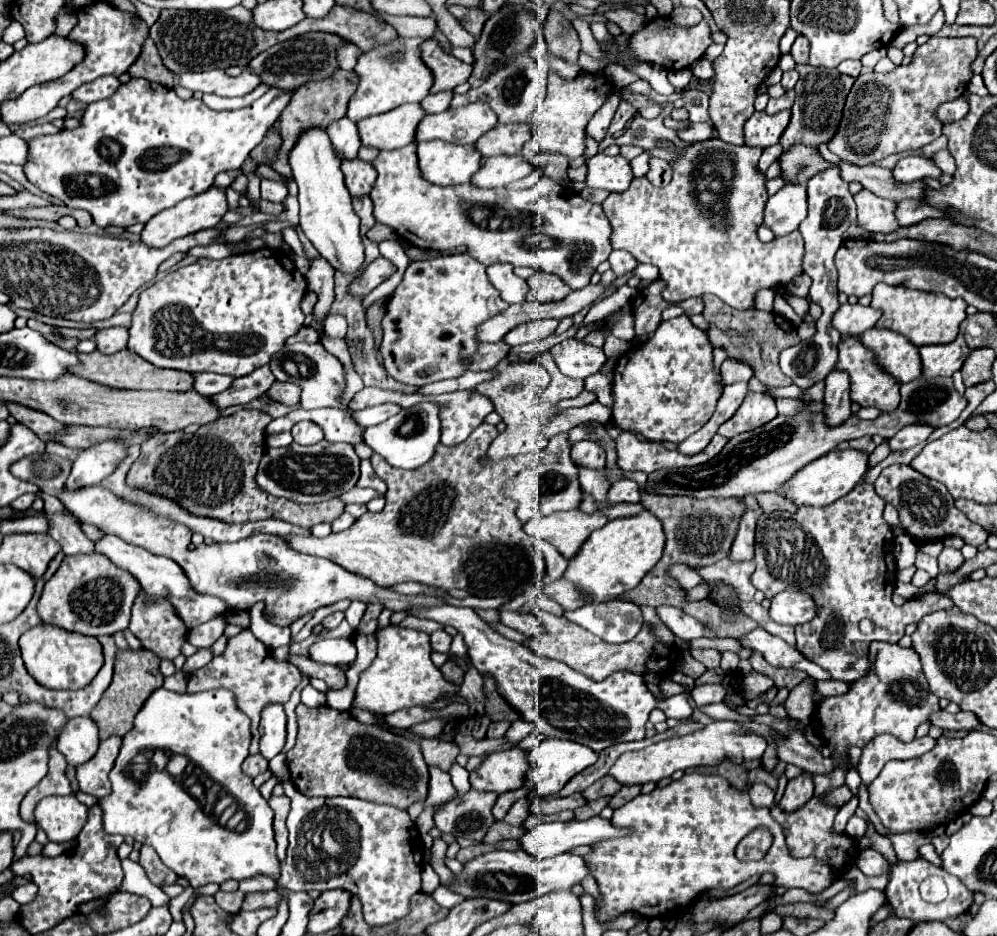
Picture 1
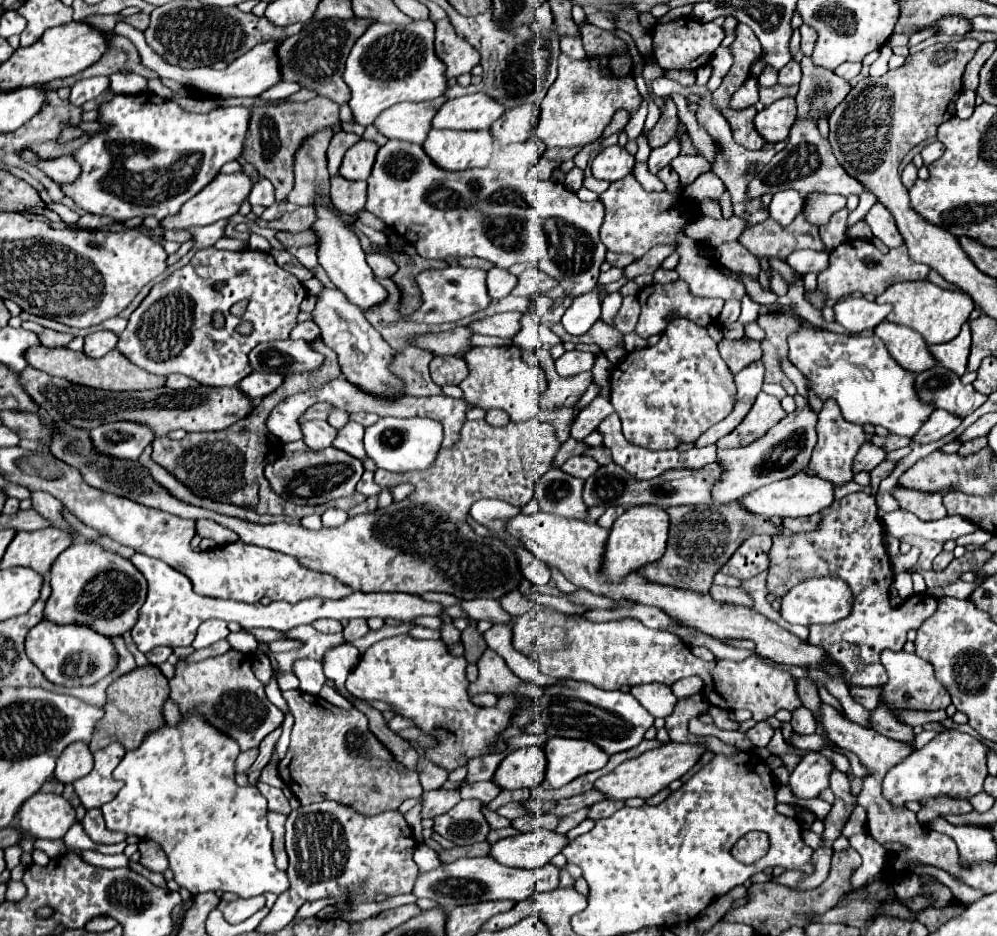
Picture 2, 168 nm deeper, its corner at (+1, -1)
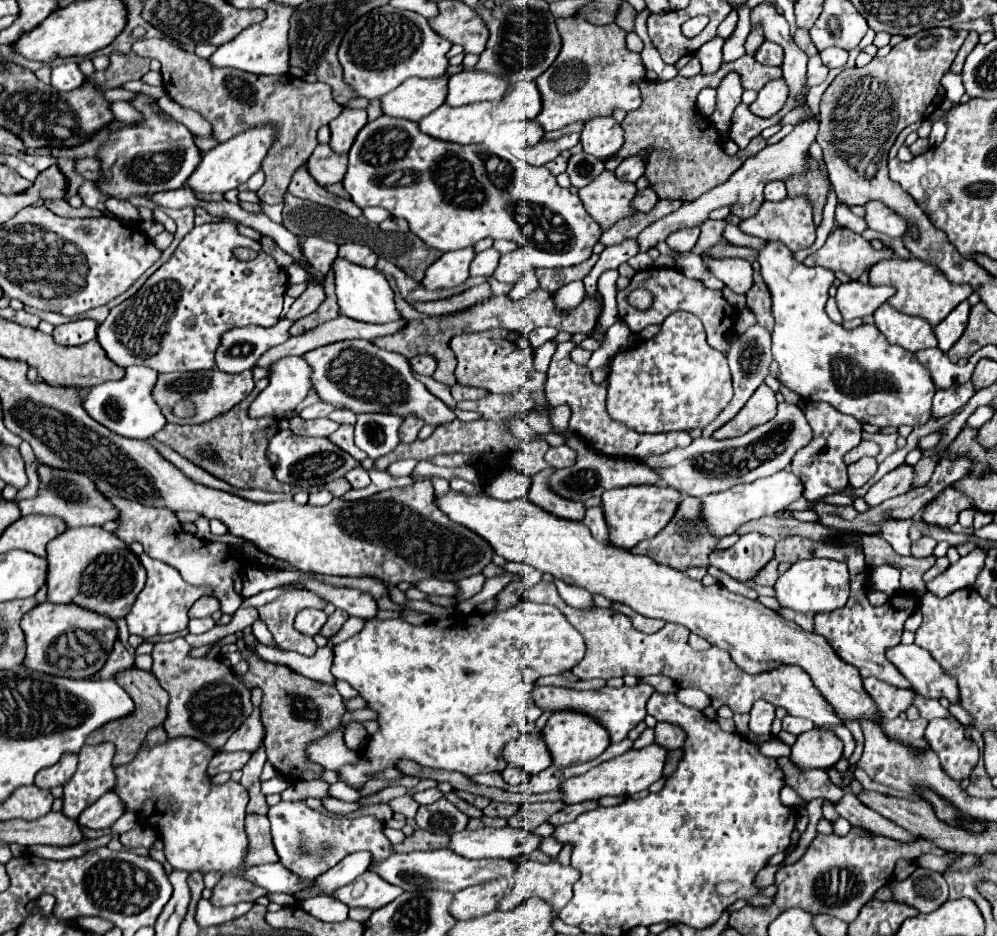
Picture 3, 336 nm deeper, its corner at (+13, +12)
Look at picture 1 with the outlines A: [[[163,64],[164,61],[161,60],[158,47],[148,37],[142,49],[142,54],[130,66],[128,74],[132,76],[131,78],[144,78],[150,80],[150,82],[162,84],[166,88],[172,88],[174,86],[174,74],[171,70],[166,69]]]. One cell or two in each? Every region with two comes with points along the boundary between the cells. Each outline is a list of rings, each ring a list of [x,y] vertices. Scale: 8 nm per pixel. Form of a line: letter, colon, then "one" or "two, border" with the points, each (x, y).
A: one

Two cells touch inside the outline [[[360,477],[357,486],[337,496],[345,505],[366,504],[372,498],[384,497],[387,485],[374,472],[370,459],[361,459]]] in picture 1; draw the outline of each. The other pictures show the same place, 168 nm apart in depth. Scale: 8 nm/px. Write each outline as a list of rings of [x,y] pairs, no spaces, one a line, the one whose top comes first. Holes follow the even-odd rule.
[[[361,459],[360,477],[358,480],[358,487],[363,489],[374,489],[378,494],[385,495],[387,492],[387,485],[374,472],[370,459]]]
[[[353,486],[352,489],[348,490],[347,492],[344,492],[343,494],[340,494],[340,496],[337,496],[341,502],[345,505],[350,504],[366,504],[369,502],[369,500],[372,500],[372,498],[376,498],[382,496],[383,494],[378,494],[376,490],[374,489],[363,489],[357,486]]]

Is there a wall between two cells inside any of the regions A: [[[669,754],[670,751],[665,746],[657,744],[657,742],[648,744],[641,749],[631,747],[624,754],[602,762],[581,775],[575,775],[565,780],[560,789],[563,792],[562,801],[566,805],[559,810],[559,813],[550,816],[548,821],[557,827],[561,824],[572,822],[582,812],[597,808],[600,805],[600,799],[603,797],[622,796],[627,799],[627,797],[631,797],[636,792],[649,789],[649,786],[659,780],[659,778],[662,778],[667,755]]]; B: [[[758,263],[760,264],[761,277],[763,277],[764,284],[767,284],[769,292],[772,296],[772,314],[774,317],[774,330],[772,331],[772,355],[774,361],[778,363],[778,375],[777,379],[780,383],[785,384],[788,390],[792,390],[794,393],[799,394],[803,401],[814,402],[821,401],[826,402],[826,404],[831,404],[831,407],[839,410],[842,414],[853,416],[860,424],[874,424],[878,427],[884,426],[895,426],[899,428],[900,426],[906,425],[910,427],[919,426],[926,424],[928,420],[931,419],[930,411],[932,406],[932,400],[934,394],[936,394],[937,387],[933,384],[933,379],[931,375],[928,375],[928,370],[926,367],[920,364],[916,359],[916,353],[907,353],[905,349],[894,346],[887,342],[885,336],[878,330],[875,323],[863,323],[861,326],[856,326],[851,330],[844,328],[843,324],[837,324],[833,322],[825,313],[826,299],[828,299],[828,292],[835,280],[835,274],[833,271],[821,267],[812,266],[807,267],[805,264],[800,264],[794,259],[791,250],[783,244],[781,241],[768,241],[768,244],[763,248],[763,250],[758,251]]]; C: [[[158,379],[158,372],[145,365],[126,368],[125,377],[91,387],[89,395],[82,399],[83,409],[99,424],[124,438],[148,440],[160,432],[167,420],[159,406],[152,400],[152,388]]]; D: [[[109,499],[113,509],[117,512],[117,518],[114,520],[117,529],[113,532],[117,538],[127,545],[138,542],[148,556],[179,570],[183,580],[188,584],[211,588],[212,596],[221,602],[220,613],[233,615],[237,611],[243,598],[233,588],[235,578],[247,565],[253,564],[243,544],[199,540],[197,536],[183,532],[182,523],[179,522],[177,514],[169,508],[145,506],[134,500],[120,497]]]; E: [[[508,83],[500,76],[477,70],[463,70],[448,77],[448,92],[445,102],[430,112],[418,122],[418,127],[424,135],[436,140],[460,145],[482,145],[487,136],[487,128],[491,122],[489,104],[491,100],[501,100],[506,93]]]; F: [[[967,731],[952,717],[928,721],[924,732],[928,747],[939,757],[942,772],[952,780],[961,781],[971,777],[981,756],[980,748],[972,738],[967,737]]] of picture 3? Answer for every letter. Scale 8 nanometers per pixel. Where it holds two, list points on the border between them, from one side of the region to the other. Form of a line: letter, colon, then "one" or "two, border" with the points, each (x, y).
A: two, border (599, 800), (585, 799), (566, 805)
B: one
C: one
D: one
E: two, border (486, 102), (478, 101), (456, 107), (450, 107), (444, 103)
F: one

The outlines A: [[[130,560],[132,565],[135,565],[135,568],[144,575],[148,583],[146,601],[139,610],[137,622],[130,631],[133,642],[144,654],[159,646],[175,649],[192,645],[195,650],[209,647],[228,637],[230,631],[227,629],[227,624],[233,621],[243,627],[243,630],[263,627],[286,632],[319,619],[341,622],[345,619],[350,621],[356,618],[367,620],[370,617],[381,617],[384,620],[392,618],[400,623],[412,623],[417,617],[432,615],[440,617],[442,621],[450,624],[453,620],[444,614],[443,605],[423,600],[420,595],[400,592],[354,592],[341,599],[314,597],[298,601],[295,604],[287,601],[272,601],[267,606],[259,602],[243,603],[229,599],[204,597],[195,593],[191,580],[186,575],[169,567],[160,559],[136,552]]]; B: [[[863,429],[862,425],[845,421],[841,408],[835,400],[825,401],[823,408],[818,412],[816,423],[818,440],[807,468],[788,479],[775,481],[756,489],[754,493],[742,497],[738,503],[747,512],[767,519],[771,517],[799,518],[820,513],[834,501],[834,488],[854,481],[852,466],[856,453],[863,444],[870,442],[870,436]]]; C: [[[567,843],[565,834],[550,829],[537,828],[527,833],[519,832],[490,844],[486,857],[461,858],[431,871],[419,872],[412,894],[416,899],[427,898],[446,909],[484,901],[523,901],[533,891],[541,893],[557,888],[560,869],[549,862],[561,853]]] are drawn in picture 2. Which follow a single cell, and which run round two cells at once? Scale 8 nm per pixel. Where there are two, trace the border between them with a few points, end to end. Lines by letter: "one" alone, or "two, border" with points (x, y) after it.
A: two, border (227, 622), (222, 619), (205, 620), (198, 627), (192, 644)
B: two, border (804, 469), (809, 475), (821, 477), (834, 487)
C: two, border (488, 856), (493, 857), (501, 864), (520, 868), (534, 868), (549, 864)

